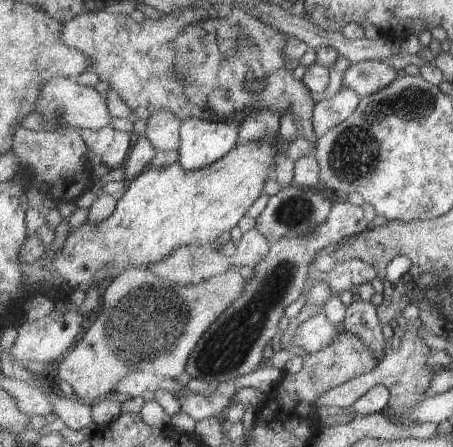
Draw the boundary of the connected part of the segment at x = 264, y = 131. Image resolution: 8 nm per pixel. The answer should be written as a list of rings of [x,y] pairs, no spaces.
[[[271,108],[254,111],[240,123],[239,143],[260,142],[269,136],[279,134],[281,129],[281,113]]]

